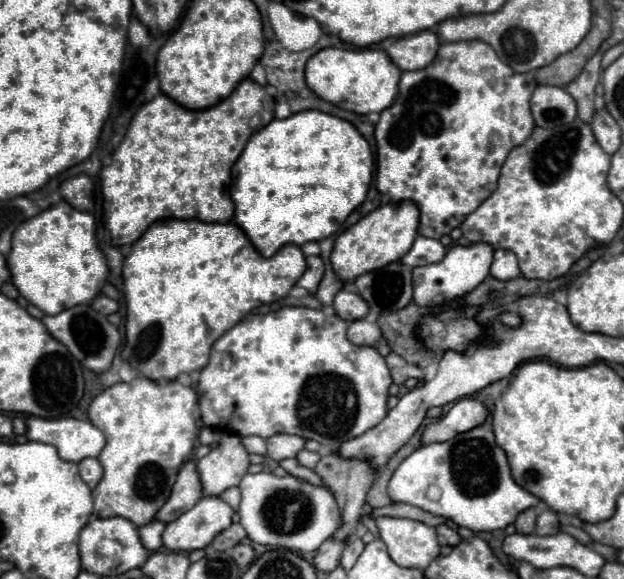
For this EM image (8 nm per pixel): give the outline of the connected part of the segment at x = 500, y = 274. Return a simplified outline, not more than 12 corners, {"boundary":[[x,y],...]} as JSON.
{"boundary":[[497,250],[491,276],[511,280],[521,276],[517,256]]}

